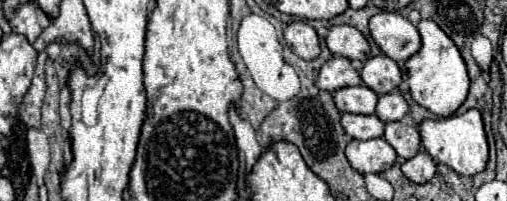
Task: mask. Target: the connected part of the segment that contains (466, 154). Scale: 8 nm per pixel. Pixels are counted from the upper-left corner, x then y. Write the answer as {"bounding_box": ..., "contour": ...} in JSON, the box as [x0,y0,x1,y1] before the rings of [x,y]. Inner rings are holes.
{"bounding_box":[419,108,489,176],"contour":[[[471,108],[465,114],[453,114],[449,118],[423,120],[419,124],[419,134],[421,134],[423,148],[433,156],[433,160],[451,166],[457,174],[473,176],[485,170],[485,164],[489,158],[489,146],[483,132],[481,112],[477,108]]]}

